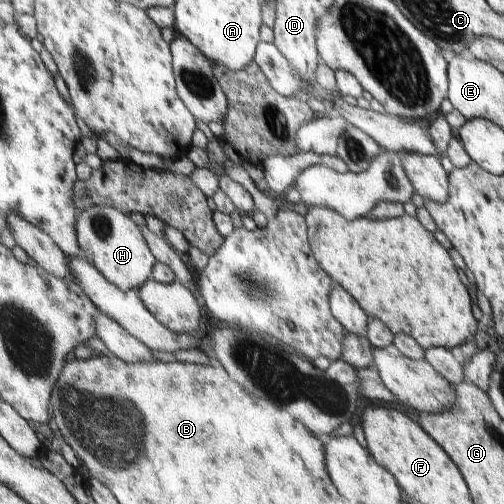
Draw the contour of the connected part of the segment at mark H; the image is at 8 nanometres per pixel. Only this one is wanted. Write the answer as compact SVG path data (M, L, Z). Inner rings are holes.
M115 206L82 207L76 222L77 240L80 242L83 256L91 263L111 284L121 290L139 290L153 276L157 260L149 250L139 225L131 220L129 214L121 212Z

